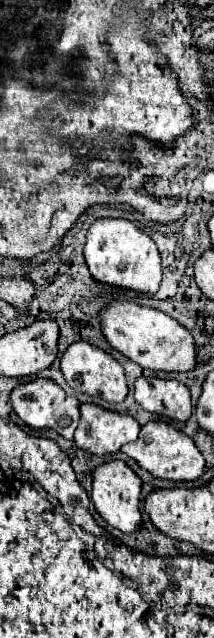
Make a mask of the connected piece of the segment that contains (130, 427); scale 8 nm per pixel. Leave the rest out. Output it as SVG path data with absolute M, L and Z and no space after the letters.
M81 404L81 422L75 430L75 446L97 456L119 452L123 444L139 436L139 424L129 414L105 410L97 404Z

